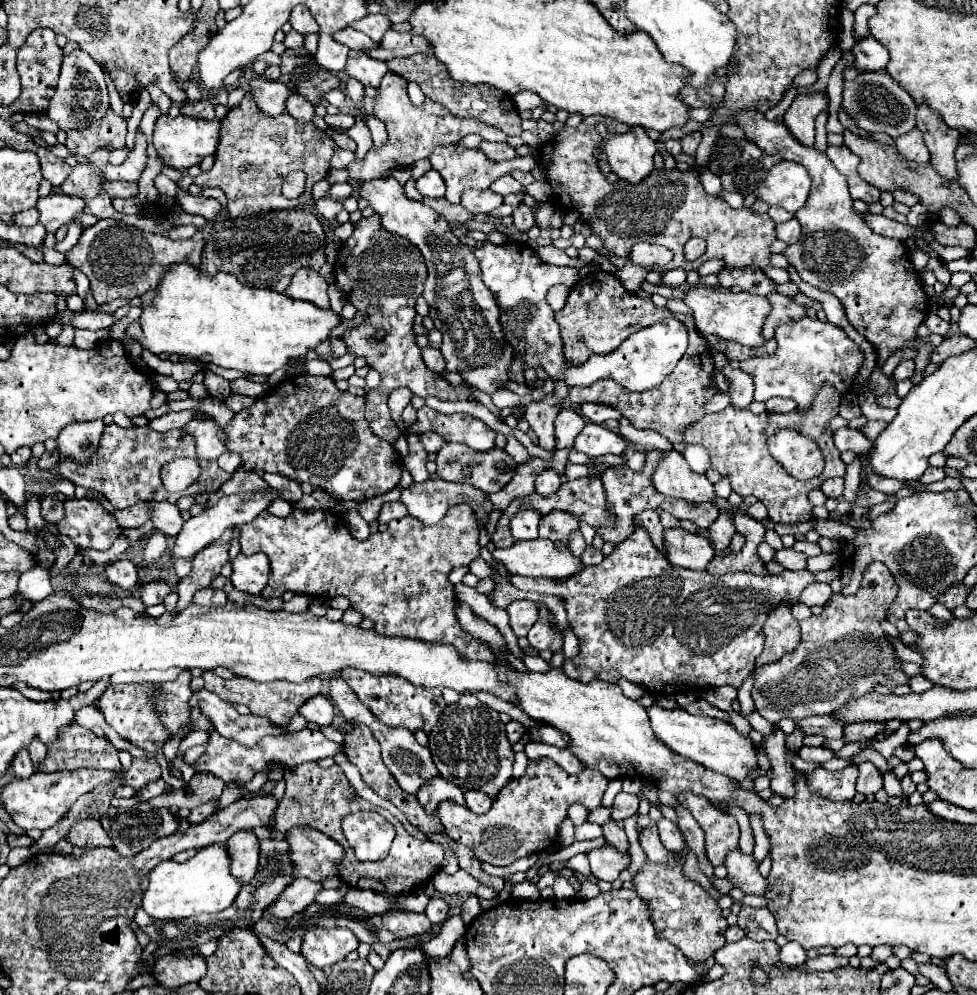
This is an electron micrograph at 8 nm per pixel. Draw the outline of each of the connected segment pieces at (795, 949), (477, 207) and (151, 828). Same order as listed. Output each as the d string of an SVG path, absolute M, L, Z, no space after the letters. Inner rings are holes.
M786 943L784 947L780 947L780 961L784 961L790 967L796 967L806 961L806 951L796 943Z
M468 189L462 197L462 207L466 207L472 215L478 213L492 213L496 207L502 205L502 197L492 193L490 189Z
M138 803L132 809L120 809L120 807L110 807L108 813L100 819L104 831L108 833L108 837L114 843L114 849L122 855L122 857L132 857L144 849L148 849L148 845L154 839L160 837L168 837L178 829L178 821L170 815L168 809L154 809L148 803Z

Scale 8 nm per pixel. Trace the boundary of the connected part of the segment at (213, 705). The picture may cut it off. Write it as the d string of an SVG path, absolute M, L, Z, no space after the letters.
M200 689L194 691L192 707L198 707L206 719L216 727L216 731L224 737L230 737L246 747L254 747L264 735L284 735L282 727L272 725L266 717L258 715L240 715L232 703L222 701L214 693Z

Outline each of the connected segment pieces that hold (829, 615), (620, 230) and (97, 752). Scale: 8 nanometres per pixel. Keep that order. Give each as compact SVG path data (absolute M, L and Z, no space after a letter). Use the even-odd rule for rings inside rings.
M874 561L864 569L856 595L832 595L822 615L800 621L802 641L798 649L776 663L754 669L752 699L756 711L770 723L778 723L784 717L804 719L832 713L848 699L874 689L876 683L886 687L906 685L908 675L898 667L896 653L880 629L880 619L886 619L888 605L896 599L896 593L898 585L890 571L880 561Z
M592 115L592 117L586 117L578 127L564 125L560 135L552 137L548 143L542 145L542 149L538 149L538 153L540 153L538 159L540 159L542 169L546 171L546 179L552 187L554 205L574 209L580 215L580 219L590 225L592 233L602 239L604 249L610 249L618 257L628 259L632 245L638 241L664 245L666 249L670 249L674 253L674 259L668 265L658 267L658 271L668 271L674 267L682 267L684 271L692 271L692 269L698 269L704 261L714 259L714 257L724 259L726 267L754 265L754 267L762 269L762 267L770 265L770 245L776 239L776 233L774 233L774 221L768 217L768 213L754 215L746 207L732 209L724 199L712 197L702 189L702 183L700 183L696 171L684 173L684 171L679 171L676 168L674 171L654 169L654 173L650 177L646 177L644 181L640 181L640 185L628 185L626 181L620 181L620 179L616 183L608 183L608 179L600 173L598 165L596 165L596 157L594 157L594 149L598 147L598 135L600 136L598 129L596 129L598 123L606 125L608 135L622 134L629 130L628 125L615 119ZM690 237L702 237L706 241L706 253L702 257L698 257L696 261L684 259L684 245Z
M76 723L68 725L68 729L60 729L60 741L48 747L46 759L38 765L42 773L56 771L76 771L76 769L104 769L104 771L120 771L122 765L118 761L118 749L104 737L96 737L90 729L84 729Z

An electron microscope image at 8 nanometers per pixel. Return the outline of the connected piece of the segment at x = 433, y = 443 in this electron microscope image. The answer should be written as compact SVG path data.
M424 433L422 435L422 445L428 453L438 453L440 447L444 445L444 439L438 433Z

